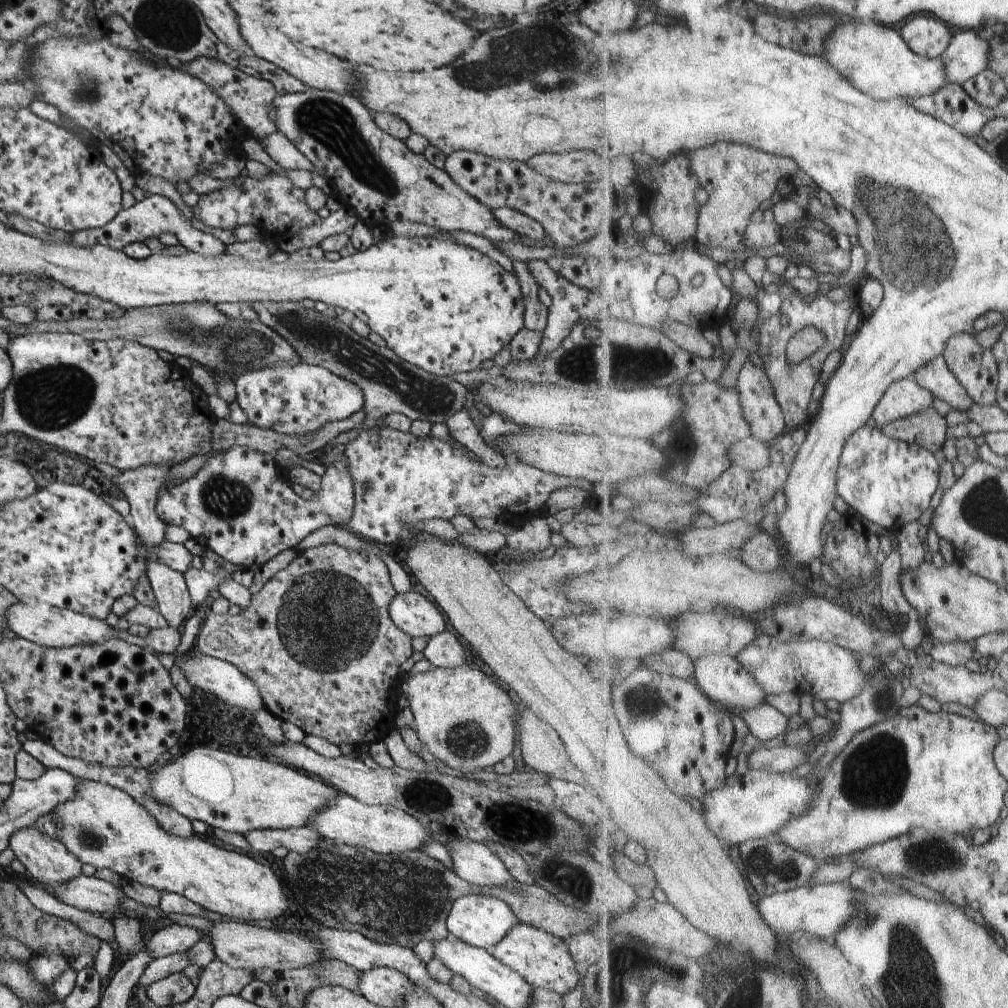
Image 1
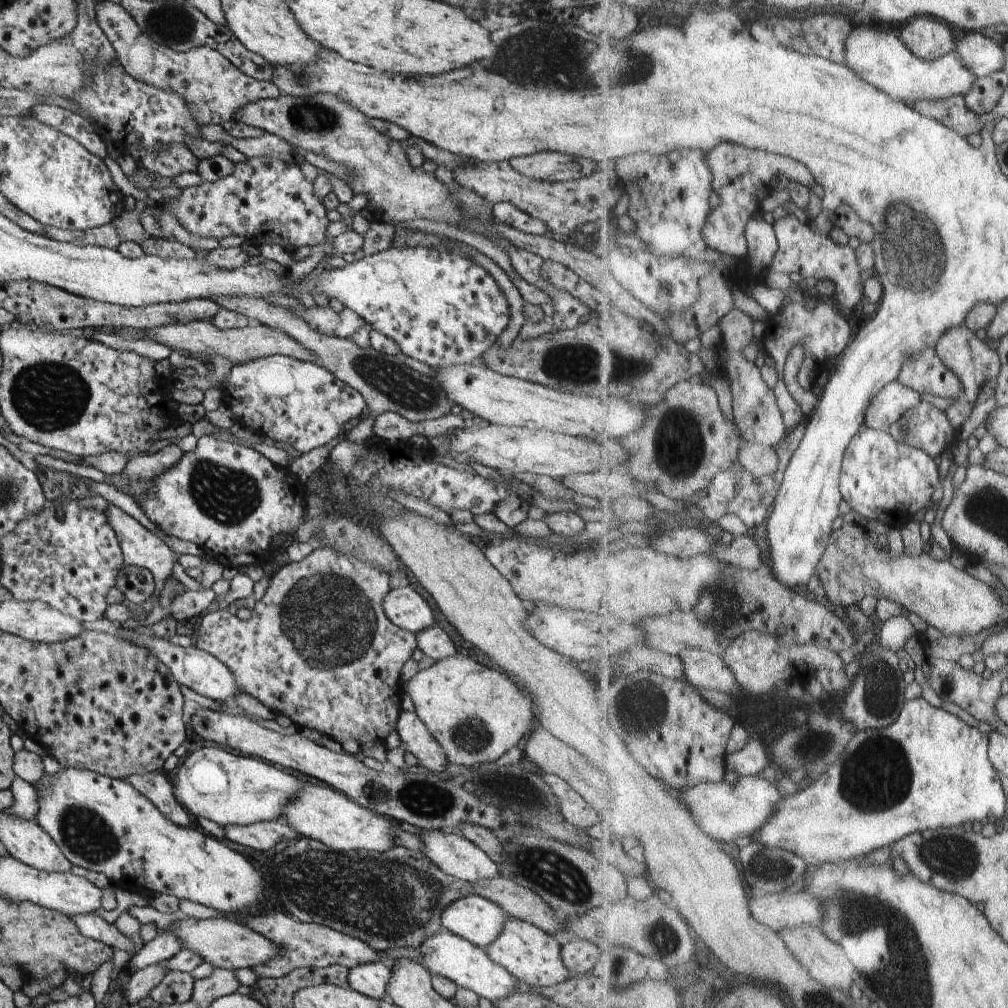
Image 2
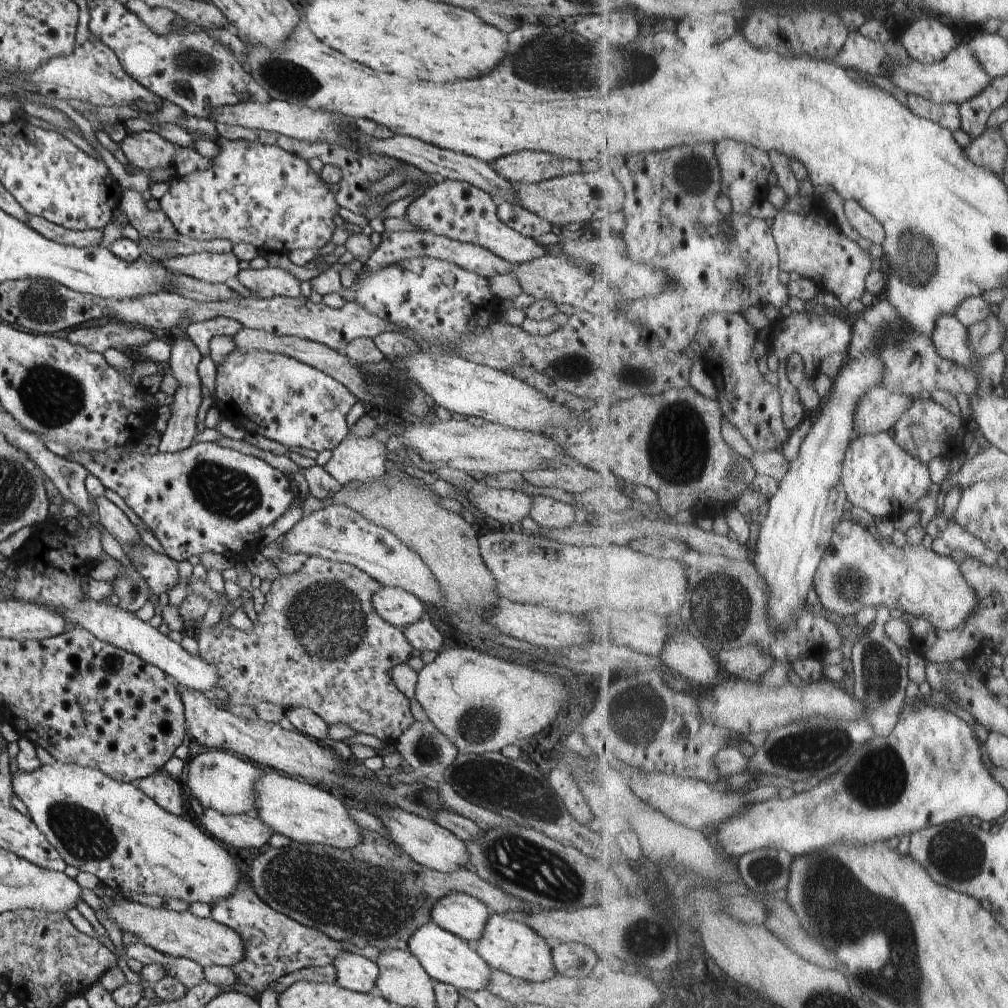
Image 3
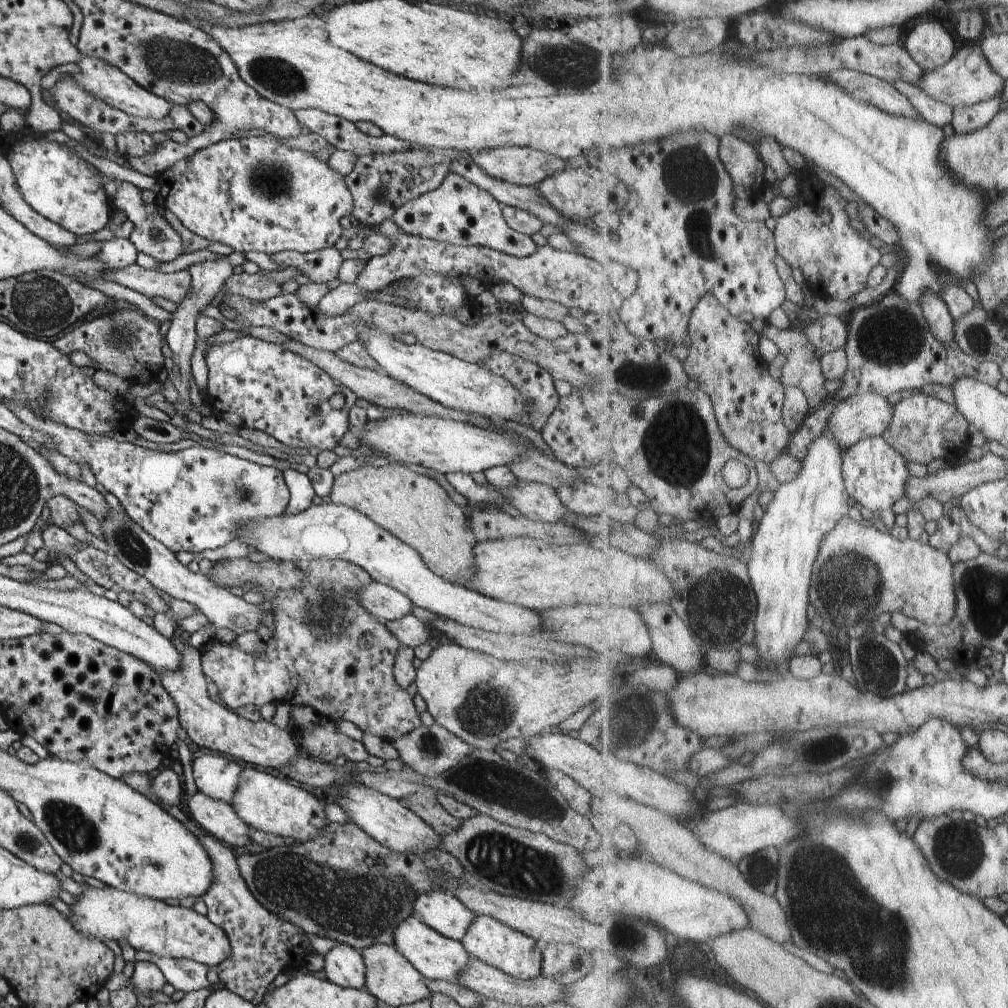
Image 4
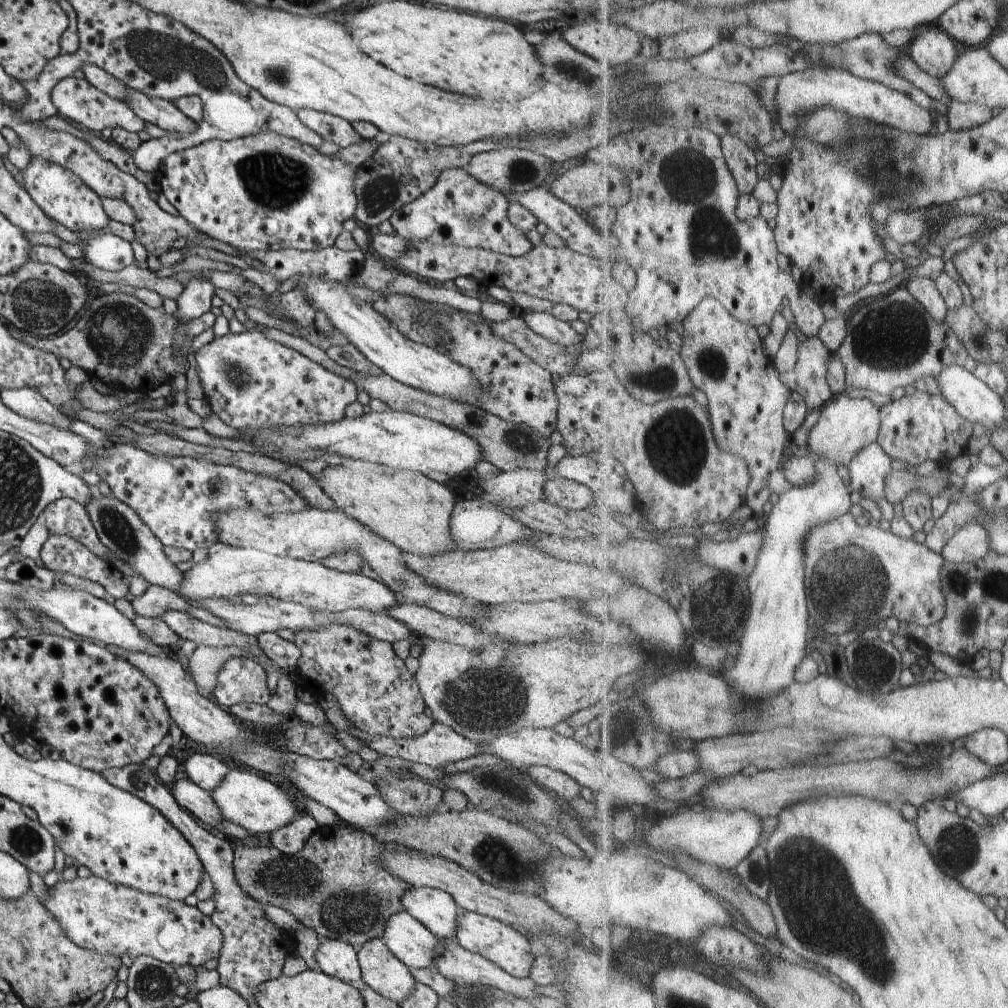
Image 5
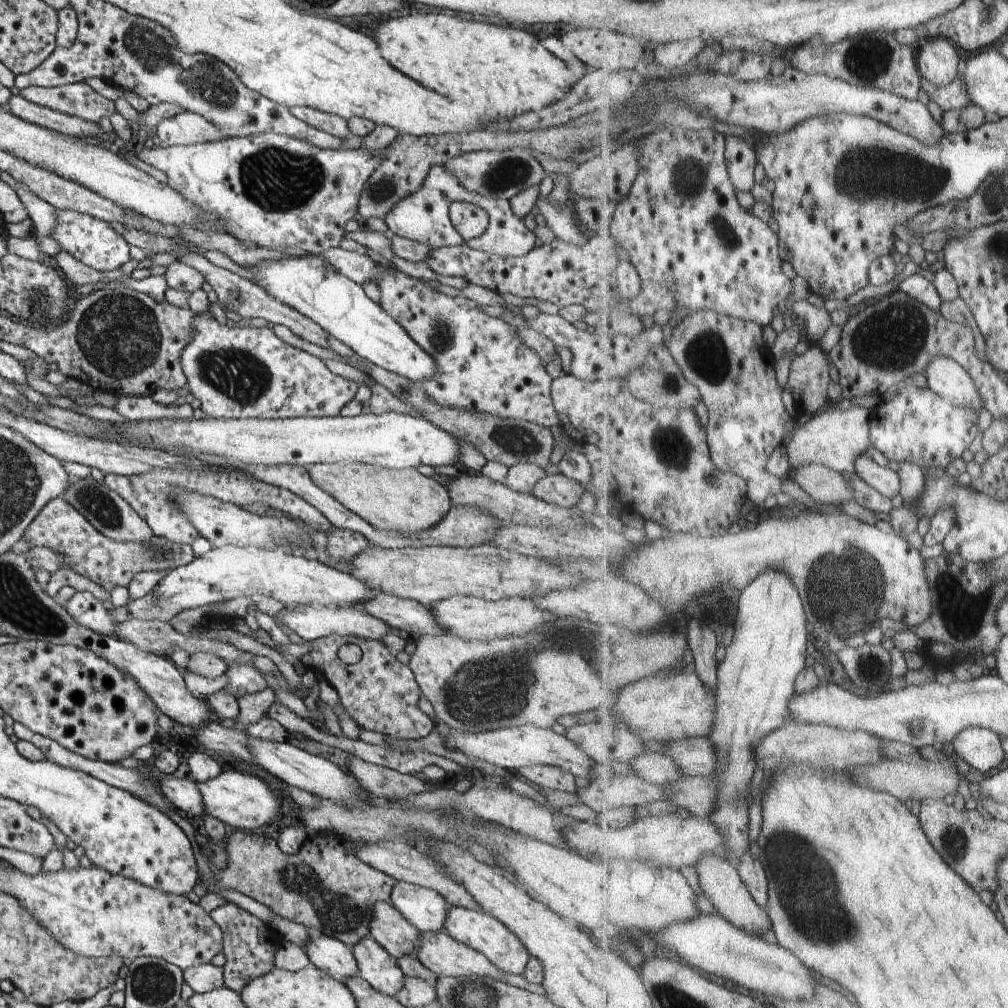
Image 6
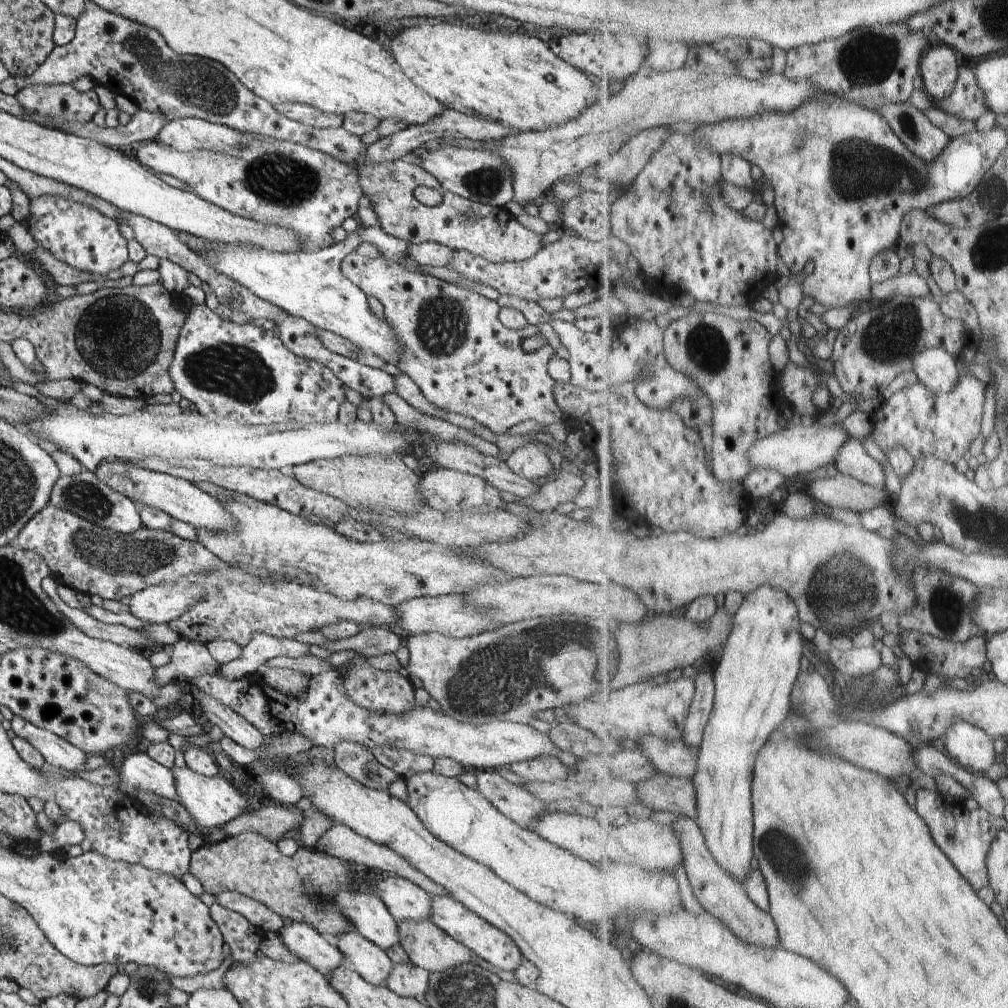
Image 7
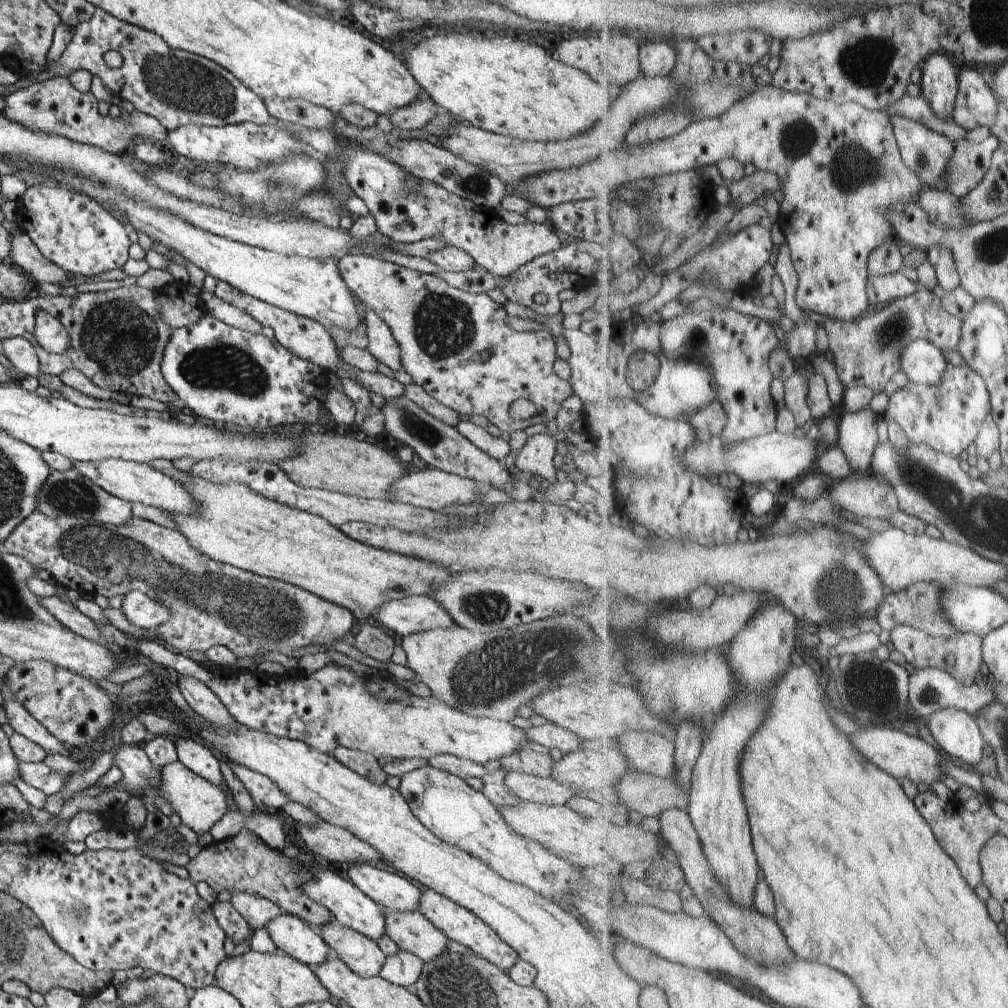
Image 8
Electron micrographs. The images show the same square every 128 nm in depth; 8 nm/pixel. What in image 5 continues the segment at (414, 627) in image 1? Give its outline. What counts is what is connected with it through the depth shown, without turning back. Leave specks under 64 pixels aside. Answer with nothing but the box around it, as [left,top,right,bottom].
[178,547,396,612]

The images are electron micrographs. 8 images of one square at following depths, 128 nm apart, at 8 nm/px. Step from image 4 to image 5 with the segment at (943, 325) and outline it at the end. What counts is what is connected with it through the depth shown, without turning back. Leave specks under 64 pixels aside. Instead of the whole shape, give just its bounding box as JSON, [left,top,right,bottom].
[906,277,951,320]

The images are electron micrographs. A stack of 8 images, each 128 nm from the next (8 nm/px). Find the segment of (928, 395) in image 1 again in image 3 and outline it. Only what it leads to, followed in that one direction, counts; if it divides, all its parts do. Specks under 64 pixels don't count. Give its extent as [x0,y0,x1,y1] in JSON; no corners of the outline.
[856,387,913,437]

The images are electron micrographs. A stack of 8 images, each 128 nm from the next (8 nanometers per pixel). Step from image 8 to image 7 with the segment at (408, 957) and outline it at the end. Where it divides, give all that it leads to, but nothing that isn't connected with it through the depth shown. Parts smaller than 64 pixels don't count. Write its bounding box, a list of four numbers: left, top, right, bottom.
[386,962,429,998]

